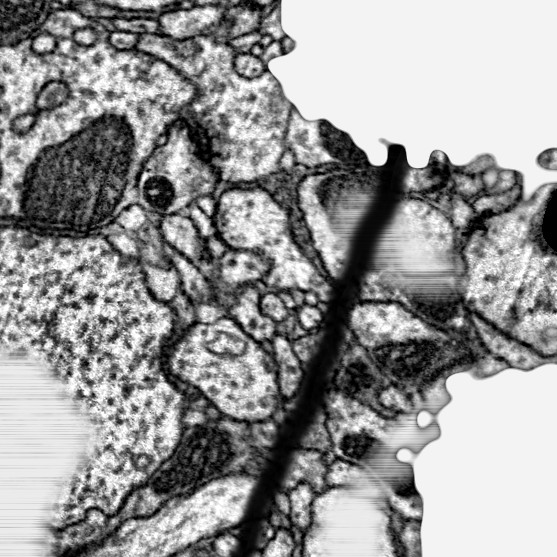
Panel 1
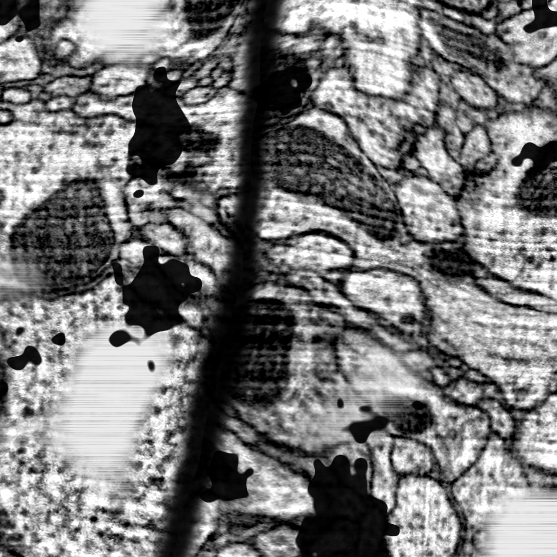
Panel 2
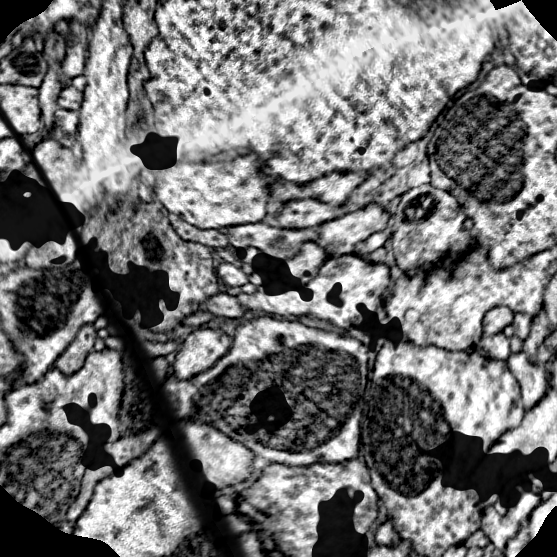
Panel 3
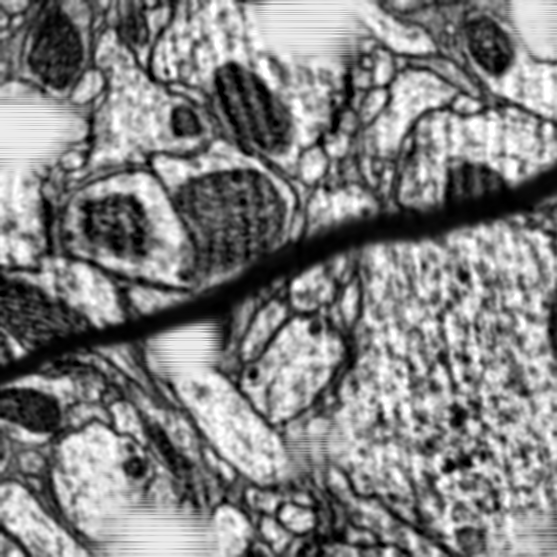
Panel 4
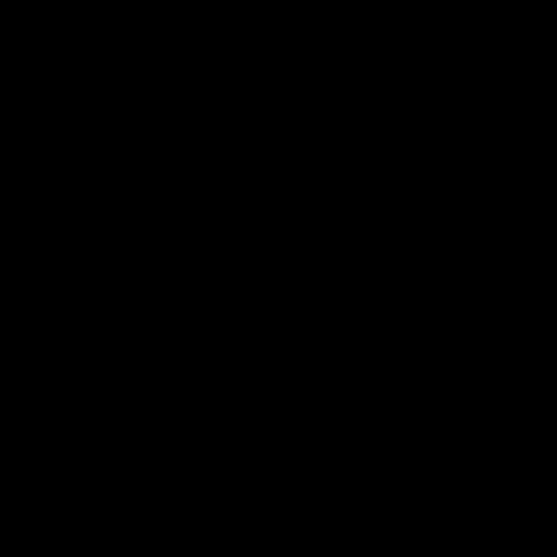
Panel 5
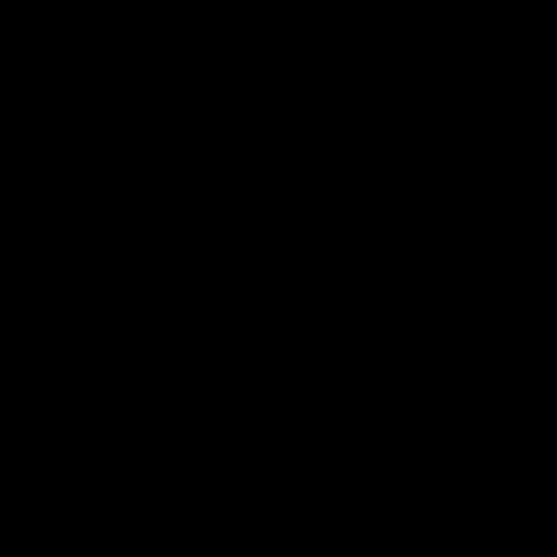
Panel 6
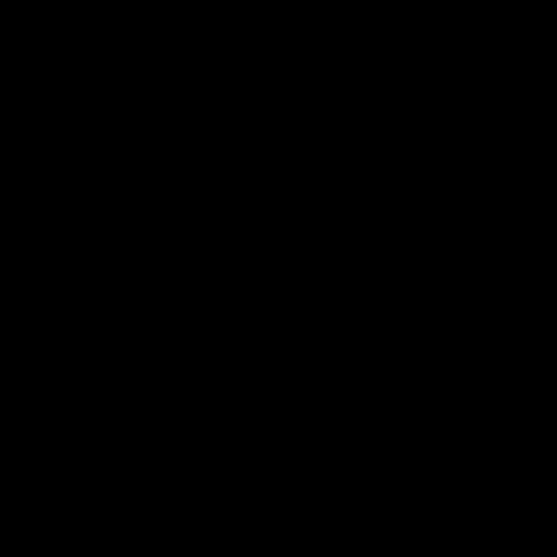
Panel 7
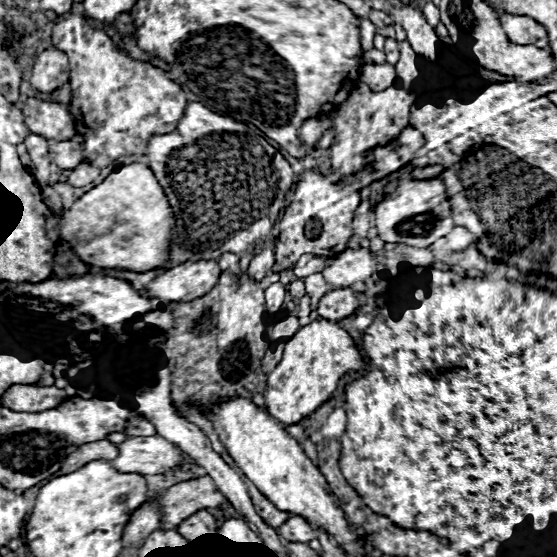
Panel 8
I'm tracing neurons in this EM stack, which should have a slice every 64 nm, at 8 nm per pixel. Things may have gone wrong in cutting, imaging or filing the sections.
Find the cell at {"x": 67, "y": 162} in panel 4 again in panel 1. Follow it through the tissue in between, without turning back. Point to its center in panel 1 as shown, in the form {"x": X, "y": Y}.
{"x": 467, "y": 186}

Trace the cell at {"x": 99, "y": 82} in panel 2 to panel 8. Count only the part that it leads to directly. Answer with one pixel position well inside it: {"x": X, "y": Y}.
{"x": 422, "y": 37}

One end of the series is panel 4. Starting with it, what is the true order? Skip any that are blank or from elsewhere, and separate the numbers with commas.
4, 8, 3, 1, 2

